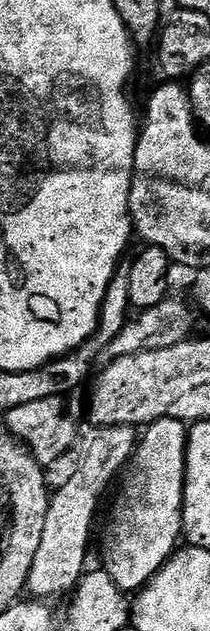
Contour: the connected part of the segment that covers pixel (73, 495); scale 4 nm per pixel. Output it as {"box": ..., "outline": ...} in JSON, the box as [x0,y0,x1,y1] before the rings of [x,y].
{"box":[27,425,139,599],"outline":[[[98,425],[96,427],[89,427],[89,430],[84,430],[83,436],[79,441],[79,450],[81,449],[81,454],[77,457],[77,470],[70,475],[65,481],[65,486],[61,490],[54,492],[52,494],[51,500],[49,502],[49,510],[47,511],[47,523],[43,527],[43,539],[39,543],[39,551],[35,551],[35,563],[31,563],[31,571],[29,572],[29,584],[27,586],[28,592],[32,594],[34,598],[37,599],[50,599],[56,593],[67,593],[67,595],[72,594],[76,590],[77,585],[80,583],[82,577],[87,572],[87,566],[85,566],[85,560],[89,557],[89,540],[93,537],[93,520],[97,517],[97,504],[101,501],[101,496],[109,489],[109,484],[113,480],[120,478],[122,476],[123,470],[132,462],[134,452],[139,444],[139,433],[136,428],[132,425],[116,425],[115,427],[103,427]]]}

